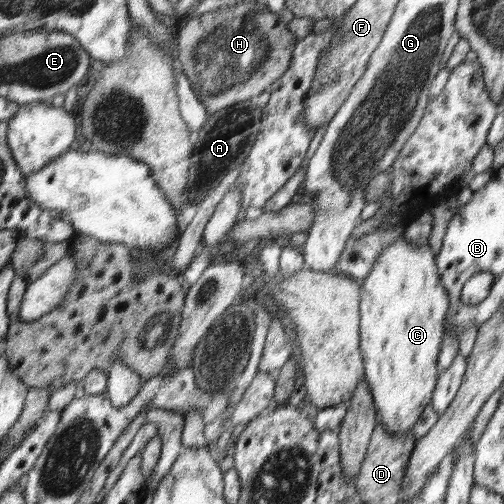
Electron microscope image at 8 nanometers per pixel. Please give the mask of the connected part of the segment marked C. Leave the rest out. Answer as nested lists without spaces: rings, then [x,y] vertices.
[[[401,234],[376,259],[371,273],[360,281],[359,347],[363,376],[369,384],[373,405],[381,424],[394,436],[409,432],[431,403],[437,386],[437,360],[443,340],[443,324],[449,307],[447,292],[440,282],[436,256],[428,245],[412,245]]]

